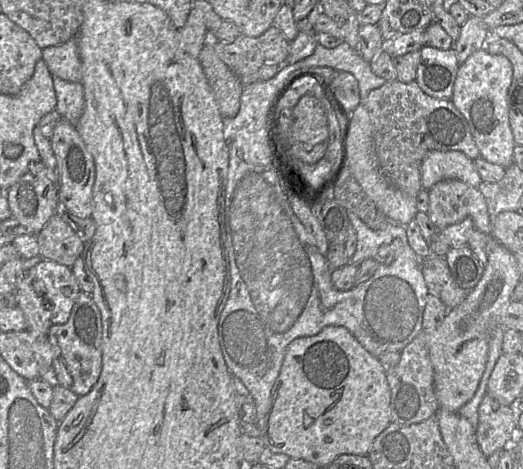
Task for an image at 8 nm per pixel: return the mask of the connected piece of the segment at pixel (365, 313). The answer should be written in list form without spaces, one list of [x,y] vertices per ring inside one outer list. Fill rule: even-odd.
[[[343,41],[341,44],[334,48],[326,48],[318,44],[314,52],[295,63],[284,63],[277,74],[267,81],[257,81],[251,84],[243,84],[243,89],[240,98],[240,108],[236,116],[225,119],[224,125],[224,136],[229,147],[229,168],[228,168],[228,179],[226,187],[226,211],[225,211],[225,221],[226,221],[226,233],[225,233],[225,250],[227,254],[227,260],[230,270],[230,291],[227,302],[220,314],[218,322],[218,335],[221,351],[225,360],[225,363],[232,374],[232,376],[237,377],[245,385],[245,387],[250,392],[254,399],[256,407],[256,422],[259,423],[259,428],[262,431],[262,422],[264,417],[267,415],[270,401],[271,401],[271,390],[279,375],[284,354],[287,346],[296,338],[305,336],[314,336],[318,334],[326,326],[343,326],[347,328],[351,334],[357,339],[357,341],[373,356],[379,358],[384,353],[387,352],[400,352],[410,343],[413,339],[423,330],[423,314],[426,305],[426,300],[428,296],[428,287],[425,283],[423,273],[422,273],[422,259],[414,252],[410,247],[408,242],[405,243],[404,251],[401,253],[389,253],[388,255],[383,255],[385,259],[385,264],[380,264],[374,273],[374,275],[362,284],[353,286],[351,289],[346,291],[337,290],[331,281],[332,269],[330,268],[326,256],[321,254],[313,240],[309,235],[304,225],[298,219],[298,217],[293,212],[282,188],[282,179],[277,171],[276,165],[274,163],[273,155],[269,146],[268,141],[268,110],[271,101],[277,94],[277,92],[282,88],[282,86],[288,81],[290,75],[298,70],[307,70],[316,67],[330,67],[338,71],[345,71],[352,74],[359,87],[359,93],[361,97],[361,102],[365,101],[369,93],[384,85],[387,81],[383,78],[376,76],[370,67],[370,63],[365,61],[361,55],[358,53],[357,49],[349,46],[349,44]]]

